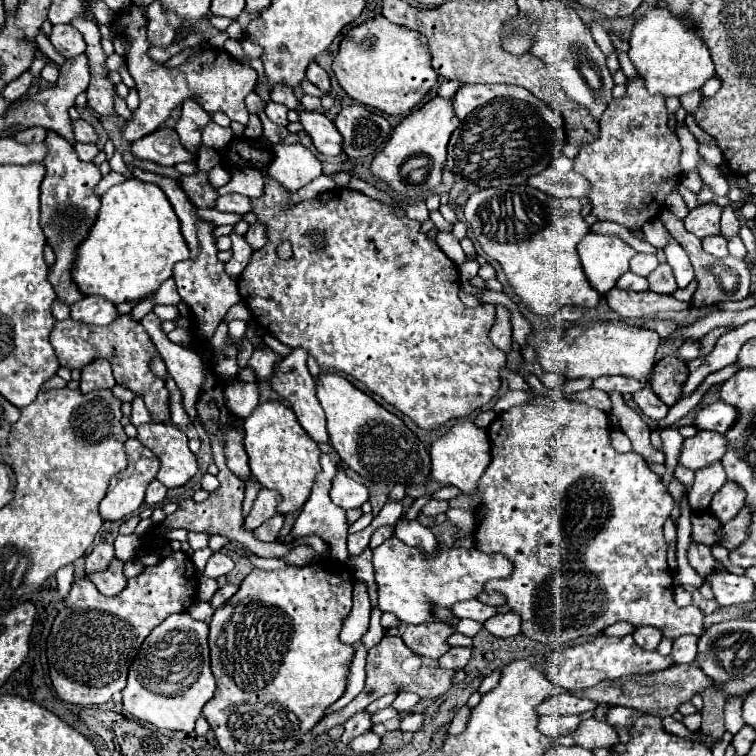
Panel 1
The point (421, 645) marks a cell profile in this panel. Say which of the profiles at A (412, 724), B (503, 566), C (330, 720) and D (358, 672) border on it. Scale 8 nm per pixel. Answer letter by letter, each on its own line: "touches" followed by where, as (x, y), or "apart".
A: apart
B: touches (421, 623)
C: touches (414, 651)
D: apart

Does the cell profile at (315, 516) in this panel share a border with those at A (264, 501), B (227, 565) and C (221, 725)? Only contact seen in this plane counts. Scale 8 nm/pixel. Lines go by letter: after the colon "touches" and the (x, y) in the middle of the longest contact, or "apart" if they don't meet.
A: apart
B: apart
C: touches (336, 560)

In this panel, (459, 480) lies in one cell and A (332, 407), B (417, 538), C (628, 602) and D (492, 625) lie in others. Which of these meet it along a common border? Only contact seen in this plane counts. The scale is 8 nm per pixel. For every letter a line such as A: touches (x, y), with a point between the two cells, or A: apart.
A: touches (430, 462)
B: apart
C: touches (486, 466)
D: apart

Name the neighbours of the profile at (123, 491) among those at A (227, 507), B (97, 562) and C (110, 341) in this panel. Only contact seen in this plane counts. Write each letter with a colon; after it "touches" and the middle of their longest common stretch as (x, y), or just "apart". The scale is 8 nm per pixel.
A: apart
B: apart
C: apart

